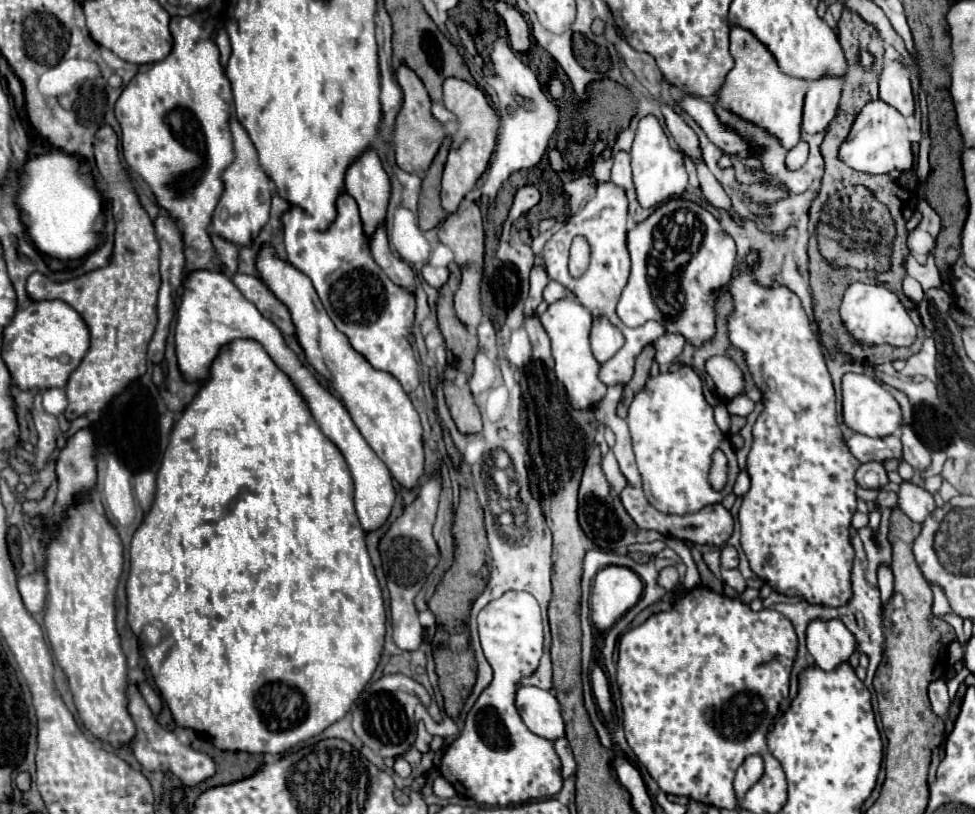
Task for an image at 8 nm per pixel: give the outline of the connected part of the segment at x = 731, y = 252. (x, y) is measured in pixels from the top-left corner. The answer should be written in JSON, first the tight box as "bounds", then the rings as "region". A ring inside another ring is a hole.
{"bounds":[617,197,735,345],"region":[[[673,197],[659,205],[645,221],[627,231],[627,249],[631,255],[631,275],[621,293],[617,315],[627,327],[639,327],[649,319],[659,321],[667,331],[681,333],[689,343],[701,345],[715,335],[715,299],[717,291],[731,279],[735,267],[735,241],[719,221],[701,205]]]}

